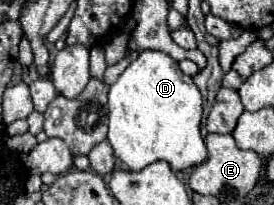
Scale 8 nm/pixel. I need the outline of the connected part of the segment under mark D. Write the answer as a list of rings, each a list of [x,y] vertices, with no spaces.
[[[143,50],[117,78],[117,82],[109,90],[109,134],[107,140],[113,146],[115,156],[129,168],[129,170],[141,170],[149,166],[151,162],[165,160],[171,164],[171,168],[185,170],[195,164],[205,162],[207,148],[199,132],[201,124],[201,94],[193,82],[191,76],[185,76],[179,70],[179,64],[165,52],[159,50]]]

